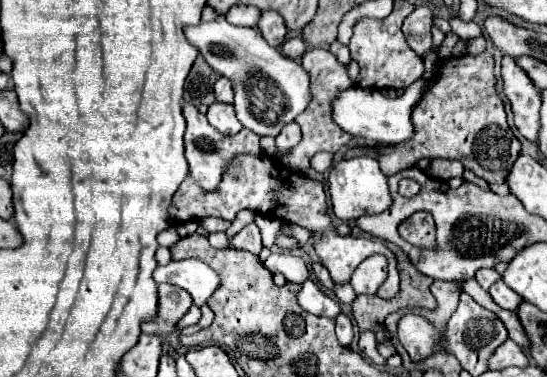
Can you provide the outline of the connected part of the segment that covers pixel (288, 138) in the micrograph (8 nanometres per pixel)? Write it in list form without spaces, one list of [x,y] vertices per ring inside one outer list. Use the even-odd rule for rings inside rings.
[[[288,123],[282,131],[280,131],[280,135],[276,137],[276,145],[278,145],[278,149],[276,149],[276,153],[274,153],[274,157],[276,159],[280,159],[282,155],[286,155],[286,151],[290,151],[298,141],[301,140],[301,130],[298,127],[298,123]]]

